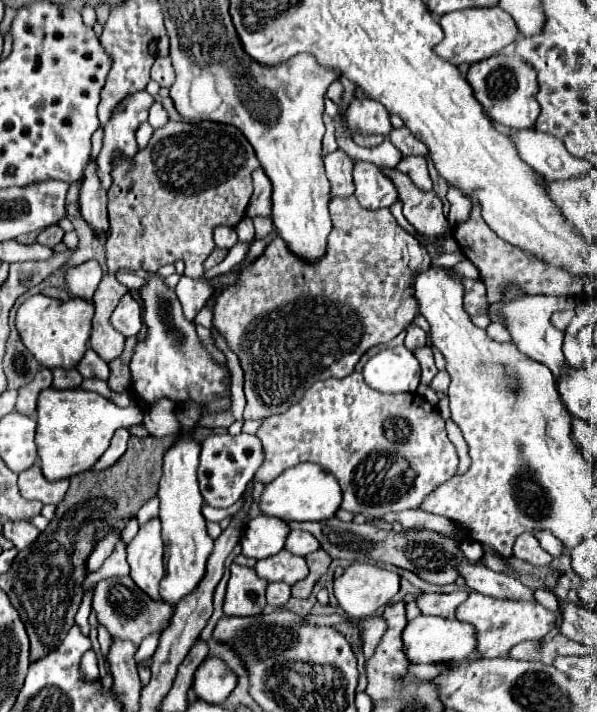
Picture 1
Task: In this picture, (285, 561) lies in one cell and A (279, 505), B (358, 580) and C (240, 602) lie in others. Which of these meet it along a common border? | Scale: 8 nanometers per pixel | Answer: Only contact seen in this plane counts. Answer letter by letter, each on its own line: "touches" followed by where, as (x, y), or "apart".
A: apart
B: apart
C: touches (259, 575)

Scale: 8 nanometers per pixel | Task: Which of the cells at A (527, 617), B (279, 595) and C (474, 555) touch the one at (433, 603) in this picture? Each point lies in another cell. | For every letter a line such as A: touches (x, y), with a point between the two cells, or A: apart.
A: touches (460, 604)
B: apart
C: apart

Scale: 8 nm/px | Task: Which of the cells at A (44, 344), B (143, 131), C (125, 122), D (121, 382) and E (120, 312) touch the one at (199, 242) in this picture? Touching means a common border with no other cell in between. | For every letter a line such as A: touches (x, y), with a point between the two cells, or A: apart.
A: touches (91, 322)
B: touches (148, 141)
C: touches (112, 165)
D: touches (121, 353)
E: touches (112, 314)

